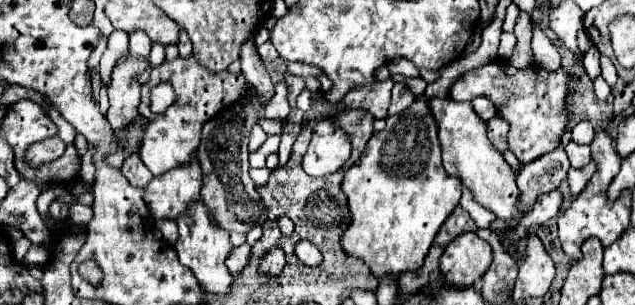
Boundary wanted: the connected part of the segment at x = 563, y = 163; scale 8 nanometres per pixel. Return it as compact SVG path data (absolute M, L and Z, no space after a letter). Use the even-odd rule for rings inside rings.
M566 129L562 136L562 145L548 153L542 155L540 159L526 163L520 173L518 173L518 189L520 189L520 209L524 211L524 215L532 209L534 199L542 193L554 191L560 187L560 183L564 181L568 169L570 169L570 161L566 157L565 146L571 141L571 129Z

